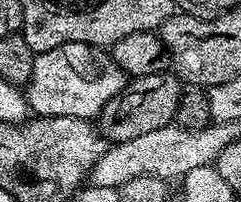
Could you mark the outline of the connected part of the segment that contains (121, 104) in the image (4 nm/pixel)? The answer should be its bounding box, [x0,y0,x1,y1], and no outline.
[98,72,182,143]

